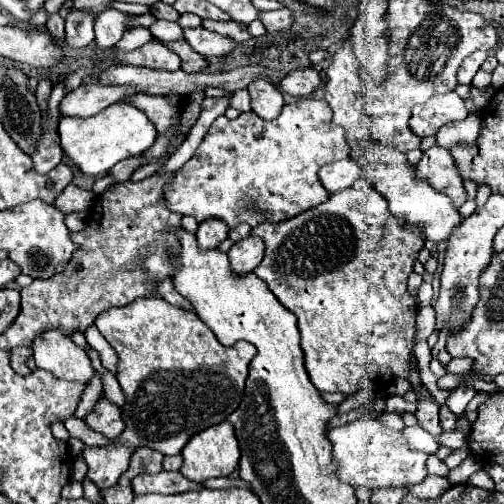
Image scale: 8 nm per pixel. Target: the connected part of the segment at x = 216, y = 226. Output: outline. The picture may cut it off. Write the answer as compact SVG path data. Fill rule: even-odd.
M209 218L199 224L195 236L201 250L211 250L211 248L217 248L227 238L227 234L229 234L229 226L223 220Z

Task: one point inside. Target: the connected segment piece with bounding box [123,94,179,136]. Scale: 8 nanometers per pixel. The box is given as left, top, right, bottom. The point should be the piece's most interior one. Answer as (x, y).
(161, 112)

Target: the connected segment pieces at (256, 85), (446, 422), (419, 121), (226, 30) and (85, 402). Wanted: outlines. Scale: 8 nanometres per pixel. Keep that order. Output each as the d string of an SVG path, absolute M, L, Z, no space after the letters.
M255 80L247 90L251 94L251 108L259 118L275 120L281 114L285 102L277 86L273 86L271 82Z
M441 406L441 412L439 412L439 420L441 420L441 426L443 430L455 430L455 424L457 424L457 416L447 408L447 406Z
M437 94L429 98L425 104L419 104L413 108L413 116L409 118L409 128L413 134L425 138L435 136L437 130L449 122L459 122L469 116L465 102L455 94Z
M203 20L203 28L219 32L223 36L233 38L235 42L245 42L251 38L251 34L245 30L245 24L237 24L235 20L231 22L215 22L215 20Z
M95 372L93 378L86 386L83 396L78 404L75 416L83 419L92 410L99 397L103 394L103 384L99 372Z

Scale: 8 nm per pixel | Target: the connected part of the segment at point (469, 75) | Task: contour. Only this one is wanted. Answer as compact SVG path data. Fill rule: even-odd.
M473 52L469 58L465 58L463 64L461 64L461 68L459 68L459 72L457 72L459 84L467 84L469 86L471 80L473 80L473 76L475 76L475 72L485 62L485 58L487 58L487 52Z

